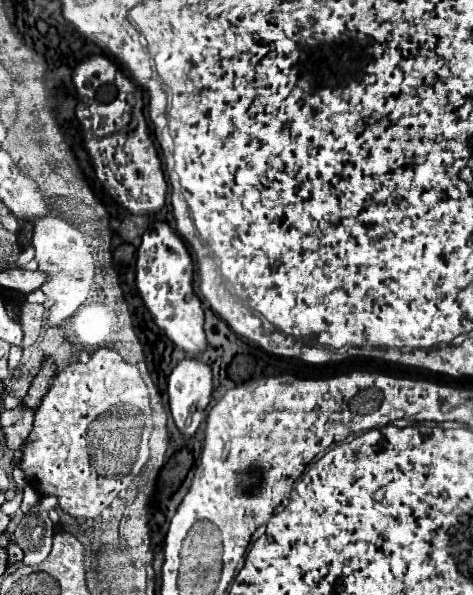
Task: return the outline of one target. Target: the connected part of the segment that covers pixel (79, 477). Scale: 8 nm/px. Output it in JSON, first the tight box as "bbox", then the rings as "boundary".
{"bbox":[19,347,150,517],"boundary":[[[104,347],[98,349],[88,363],[72,363],[54,377],[36,411],[34,428],[23,445],[24,454],[19,466],[26,471],[30,486],[42,495],[56,495],[62,511],[72,517],[98,517],[110,507],[118,493],[128,489],[130,481],[134,481],[134,475],[116,479],[114,475],[96,475],[96,471],[92,471],[92,455],[88,455],[88,423],[100,419],[100,415],[112,411],[112,407],[150,411],[150,399],[138,369],[126,363],[114,349]]]}

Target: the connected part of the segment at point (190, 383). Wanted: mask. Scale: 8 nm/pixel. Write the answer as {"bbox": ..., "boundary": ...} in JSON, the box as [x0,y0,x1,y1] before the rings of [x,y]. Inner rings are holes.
{"bbox":[168,359,212,437],"boundary":[[[182,359],[168,377],[170,411],[176,427],[192,437],[212,397],[212,367],[198,359]]]}

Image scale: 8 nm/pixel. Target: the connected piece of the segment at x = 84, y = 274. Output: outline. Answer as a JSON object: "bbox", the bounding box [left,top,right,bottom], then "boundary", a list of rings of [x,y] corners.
{"bbox":[32,213,98,327],"boundary":[[[50,213],[36,219],[32,245],[36,247],[38,269],[50,275],[50,281],[42,287],[44,295],[54,303],[48,309],[48,325],[58,327],[62,321],[66,321],[88,299],[88,293],[94,285],[96,269],[98,269],[94,249],[86,245],[84,233],[80,229],[76,229],[70,223],[64,223],[62,219],[58,219]]]}

